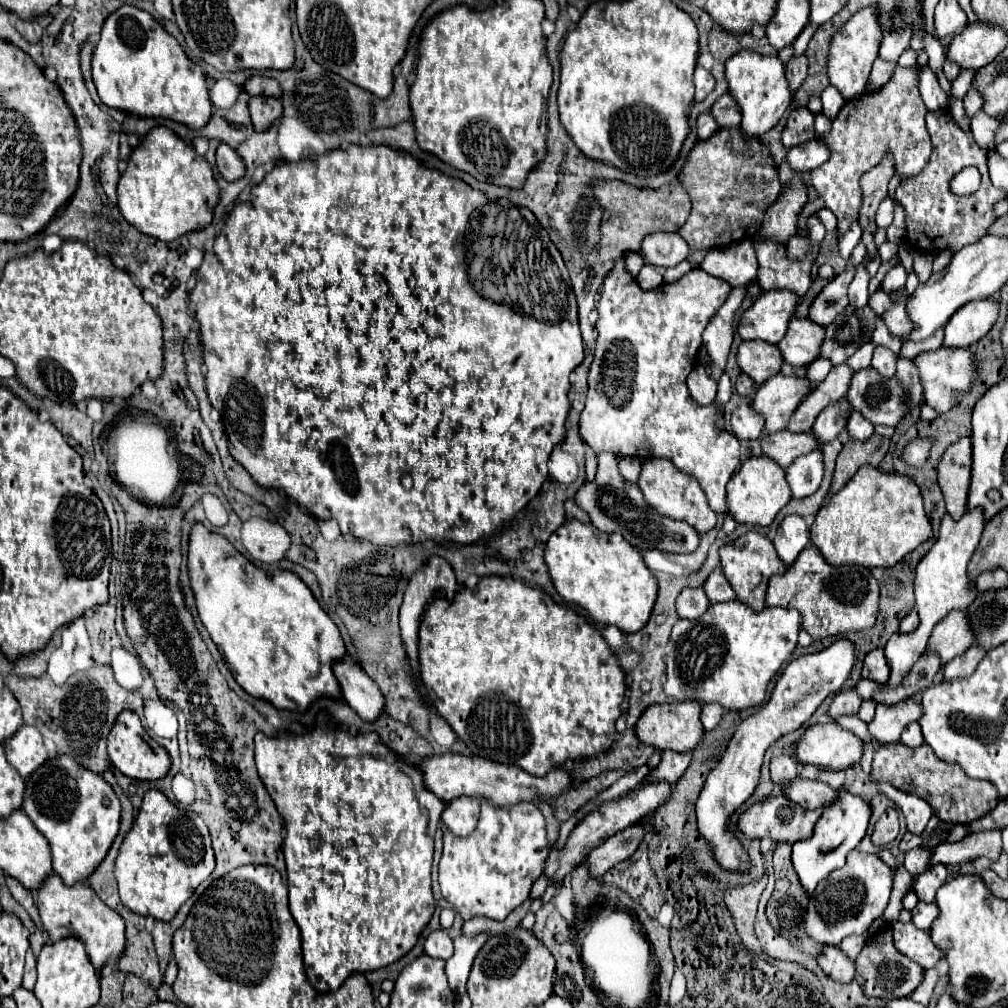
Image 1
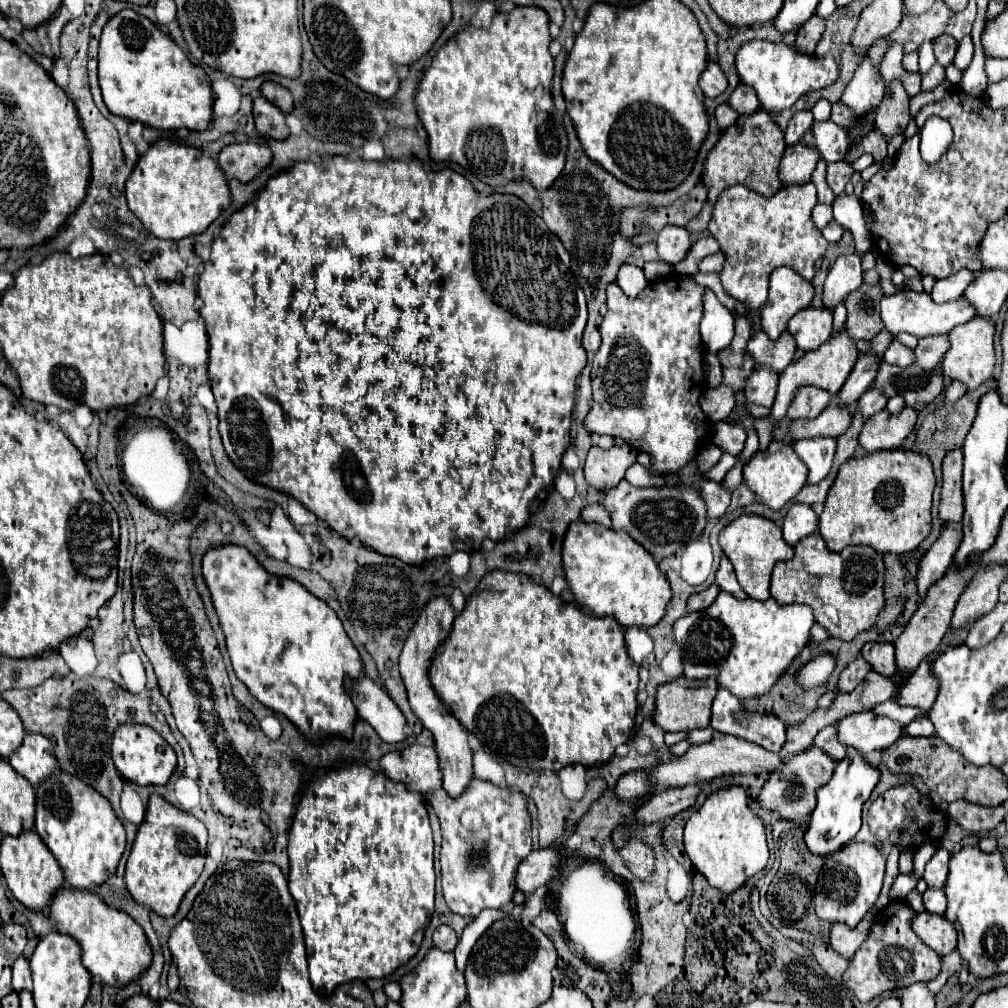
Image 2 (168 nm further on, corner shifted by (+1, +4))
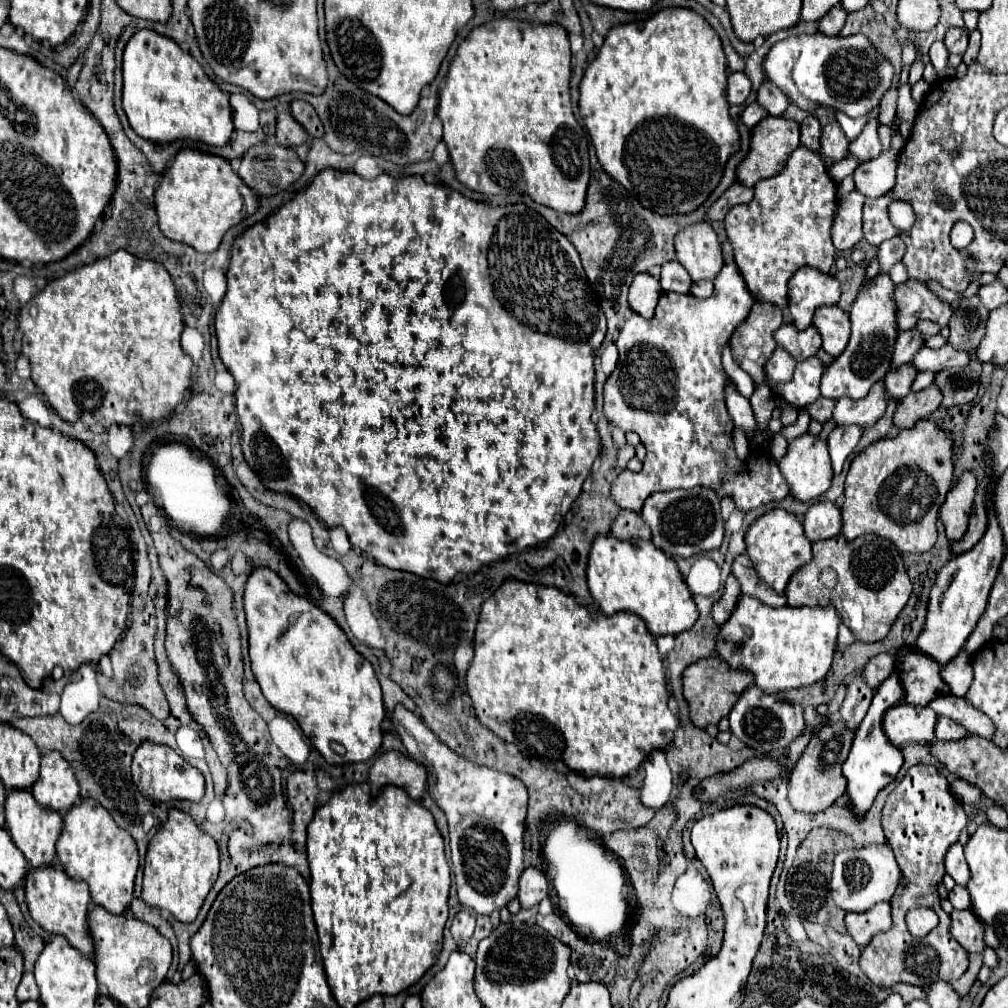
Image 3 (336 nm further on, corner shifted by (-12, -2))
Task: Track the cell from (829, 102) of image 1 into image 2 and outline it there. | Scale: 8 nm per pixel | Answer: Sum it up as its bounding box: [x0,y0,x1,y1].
[812,121,848,163]

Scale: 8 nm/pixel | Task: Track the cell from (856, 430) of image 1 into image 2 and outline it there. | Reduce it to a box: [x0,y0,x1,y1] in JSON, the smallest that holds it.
[858,389,886,417]

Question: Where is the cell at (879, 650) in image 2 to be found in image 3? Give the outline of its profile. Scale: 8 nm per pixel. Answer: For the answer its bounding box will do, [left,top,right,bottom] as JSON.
[897,649,951,705]

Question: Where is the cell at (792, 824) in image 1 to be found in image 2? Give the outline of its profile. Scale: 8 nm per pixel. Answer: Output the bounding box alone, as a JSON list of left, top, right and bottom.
[758,747,836,819]

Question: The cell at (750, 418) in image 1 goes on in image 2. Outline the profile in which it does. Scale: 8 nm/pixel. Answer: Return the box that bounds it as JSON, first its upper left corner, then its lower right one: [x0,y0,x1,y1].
[744,367,778,409]

